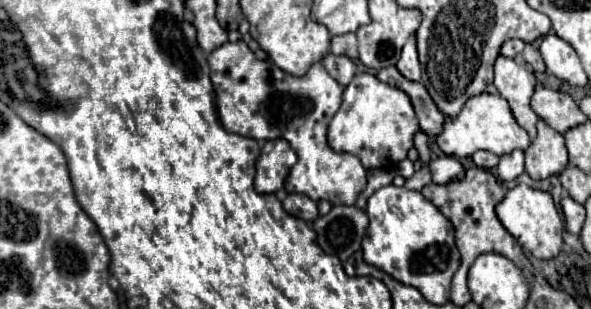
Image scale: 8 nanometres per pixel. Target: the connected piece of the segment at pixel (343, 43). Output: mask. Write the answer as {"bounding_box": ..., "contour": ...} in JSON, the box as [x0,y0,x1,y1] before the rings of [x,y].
{"bounding_box":[331,33,357,59],"contour":[[[355,33],[331,37],[331,53],[333,55],[345,55],[349,59],[357,59],[357,37],[355,37]]]}

